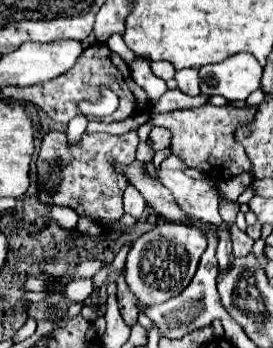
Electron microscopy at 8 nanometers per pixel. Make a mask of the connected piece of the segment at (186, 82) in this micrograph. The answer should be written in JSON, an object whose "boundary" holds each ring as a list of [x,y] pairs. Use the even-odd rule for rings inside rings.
{"boundary":[[[182,68],[182,70],[176,72],[174,78],[178,82],[178,88],[184,94],[190,94],[190,96],[200,94],[200,88],[198,88],[198,70],[196,68]]]}

